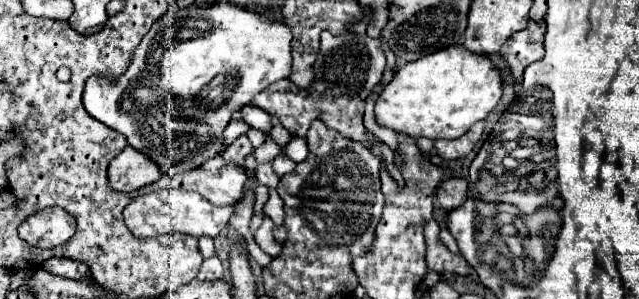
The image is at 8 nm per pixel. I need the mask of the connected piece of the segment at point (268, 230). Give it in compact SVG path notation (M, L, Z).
M269 217L263 219L263 225L255 231L255 241L257 245L269 255L269 257L277 257L281 253L281 245L273 239L273 221Z

